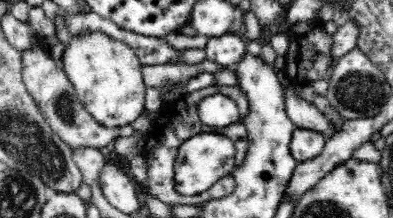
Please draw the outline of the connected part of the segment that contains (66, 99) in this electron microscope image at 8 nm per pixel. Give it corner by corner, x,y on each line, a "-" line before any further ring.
45,45
34,46
30,50
20,51
22,55
22,78
26,89
36,101
42,116
52,127
56,136
60,137
70,148
104,148
122,136
132,136
134,128
132,123
118,127
106,127
98,124
96,119
86,111
78,95
74,91
74,86
70,83
65,70
60,68
60,64
50,57
50,53

